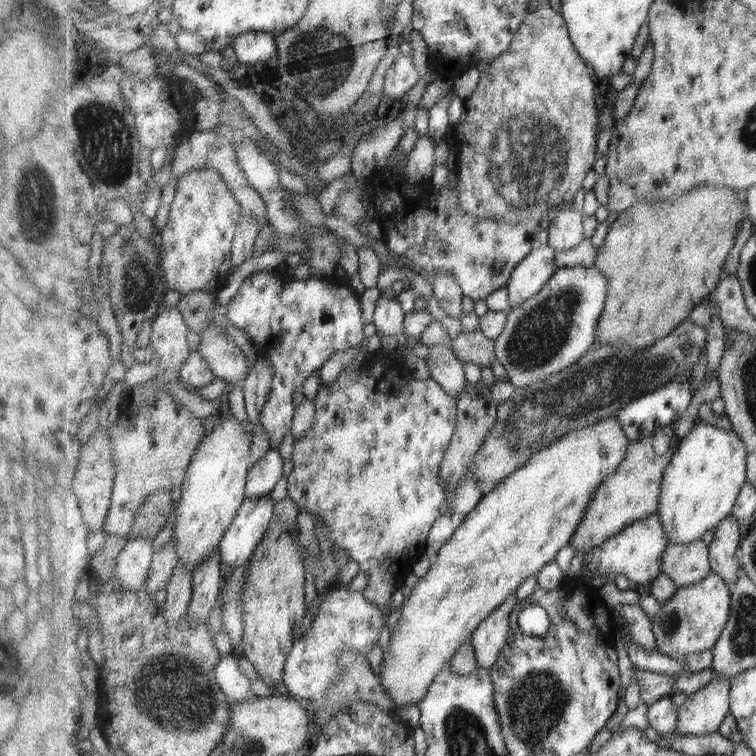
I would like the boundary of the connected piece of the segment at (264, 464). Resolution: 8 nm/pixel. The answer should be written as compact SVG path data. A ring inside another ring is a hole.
M269 448L251 468L246 484L247 497L263 497L277 486L277 483L285 476L284 456L278 449Z

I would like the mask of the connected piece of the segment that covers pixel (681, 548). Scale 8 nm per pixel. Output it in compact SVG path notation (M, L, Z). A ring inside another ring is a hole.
M703 540L691 544L671 543L664 550L661 572L674 580L678 588L697 584L711 571L710 546Z

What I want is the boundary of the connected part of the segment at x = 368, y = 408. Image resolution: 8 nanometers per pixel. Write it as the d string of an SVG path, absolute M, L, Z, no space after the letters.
M374 353L370 361L365 365L364 374L354 374L350 370L341 371L338 378L330 385L322 386L316 394L314 425L307 431L305 438L294 441L294 451L292 454L293 470L288 476L289 497L291 497L300 508L304 508L313 516L318 525L325 527L329 531L333 541L333 548L347 550L353 561L359 564L360 571L369 576L367 587L363 590L367 600L370 600L377 608L386 608L391 603L395 586L399 578L412 572L412 564L421 555L425 555L427 541L430 530L434 527L437 518L449 513L449 505L446 499L445 487L441 483L440 466L443 457L446 455L455 429L458 423L458 402L451 393L448 393L436 380L429 377L427 380L417 380L412 375L406 363L399 364L391 358L381 358L378 353Z

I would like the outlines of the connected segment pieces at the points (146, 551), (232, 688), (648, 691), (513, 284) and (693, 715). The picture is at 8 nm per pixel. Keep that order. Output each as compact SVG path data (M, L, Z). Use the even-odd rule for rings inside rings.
M131 538L118 556L114 578L123 590L142 590L146 586L155 551L150 538Z
M234 650L225 655L215 667L217 682L231 703L243 702L255 697L251 680L241 674L236 656L237 650Z
M635 667L633 669L636 684L640 688L640 700L645 704L653 704L674 693L676 676Z
M547 242L534 248L526 260L515 268L508 286L511 308L533 299L546 288L559 266L555 265L556 250Z
M720 675L709 682L701 690L688 695L686 701L679 706L677 731L681 734L692 734L693 736L703 736L718 732L725 720L725 716L730 713L730 685L731 679L727 675Z

